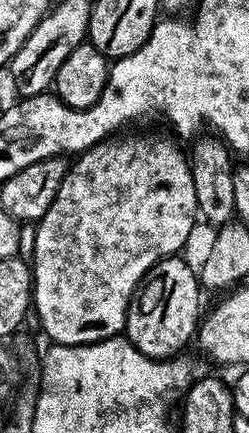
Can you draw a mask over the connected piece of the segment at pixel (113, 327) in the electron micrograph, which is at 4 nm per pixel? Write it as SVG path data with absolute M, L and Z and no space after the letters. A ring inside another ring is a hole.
M170 136L167 137L127 137L124 141L108 139L78 154L61 183L61 191L57 191L57 199L53 199L49 211L45 211L43 218L34 226L35 242L31 245L31 257L29 256L33 313L39 316L40 327L52 337L50 340L54 344L92 345L110 337L120 336L127 323L127 308L131 302L131 296L135 294L135 288L139 286L143 276L164 257L178 254L179 248L190 239L191 232L195 229L199 208L197 207L197 195L193 191L193 175L189 157L184 150L182 153L174 145L176 142Z

